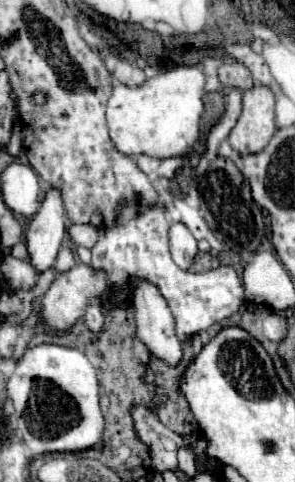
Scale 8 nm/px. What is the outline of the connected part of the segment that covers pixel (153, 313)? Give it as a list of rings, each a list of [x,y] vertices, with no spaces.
[[[139,279],[135,283],[135,289],[133,289],[133,305],[137,309],[137,315],[135,315],[135,323],[137,323],[137,335],[139,339],[149,347],[149,351],[167,361],[169,365],[177,365],[181,361],[181,341],[175,333],[175,319],[171,315],[171,309],[165,301],[165,297],[159,293],[159,287],[153,285],[151,281],[143,281]]]

